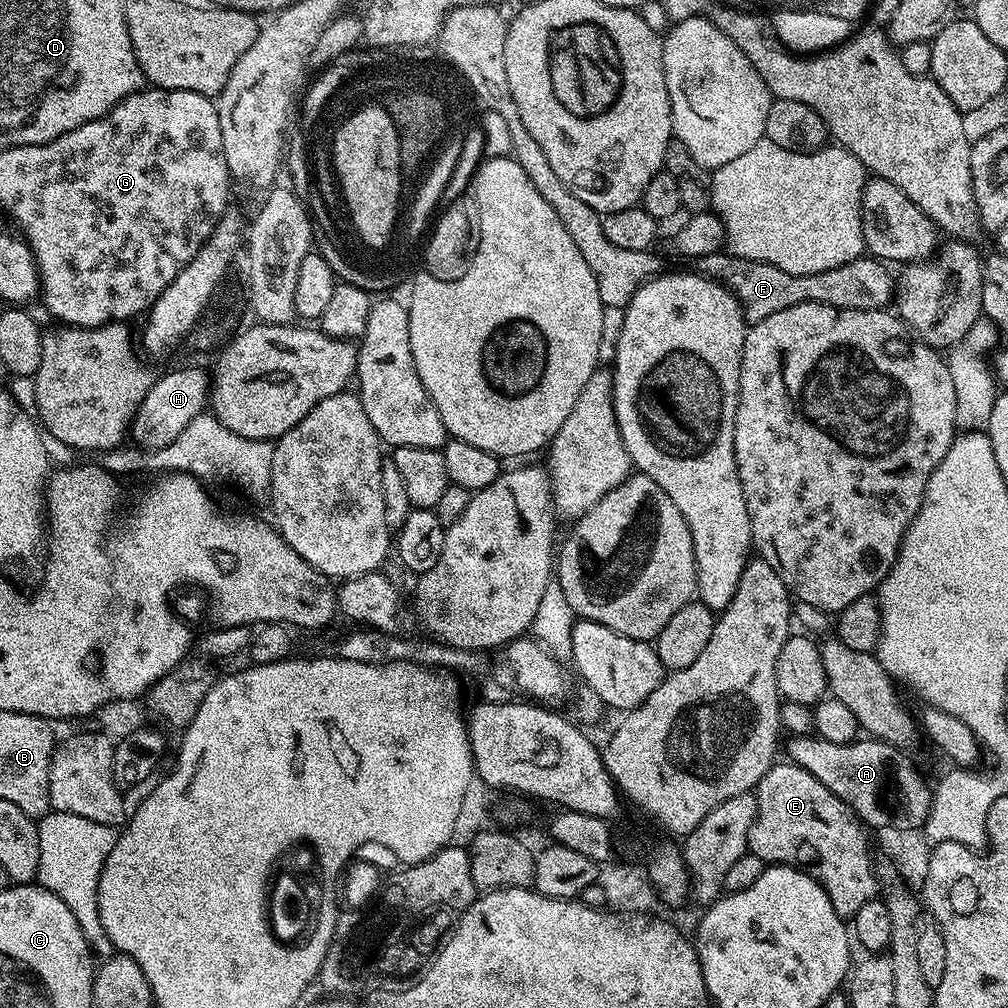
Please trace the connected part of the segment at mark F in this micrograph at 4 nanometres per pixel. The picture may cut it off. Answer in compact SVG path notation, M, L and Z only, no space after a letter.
M721 250L709 256L699 257L694 264L695 271L711 280L719 280L722 287L730 290L740 303L744 312L745 325L751 326L778 314L778 310L790 310L790 306L799 304L825 304L835 308L850 310L887 309L894 300L894 272L885 261L865 254L834 270L822 270L822 274L786 274L770 262L758 262L733 256L727 250Z

